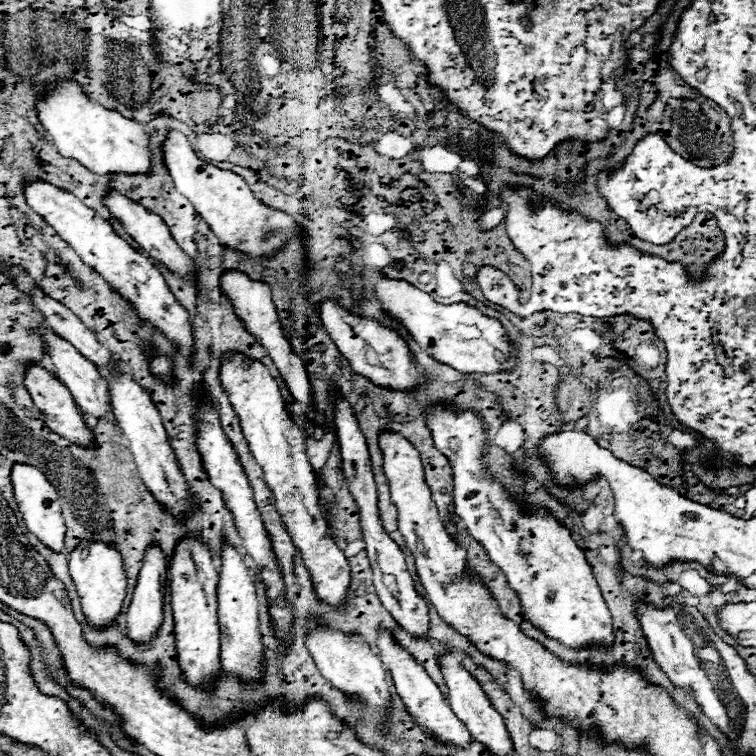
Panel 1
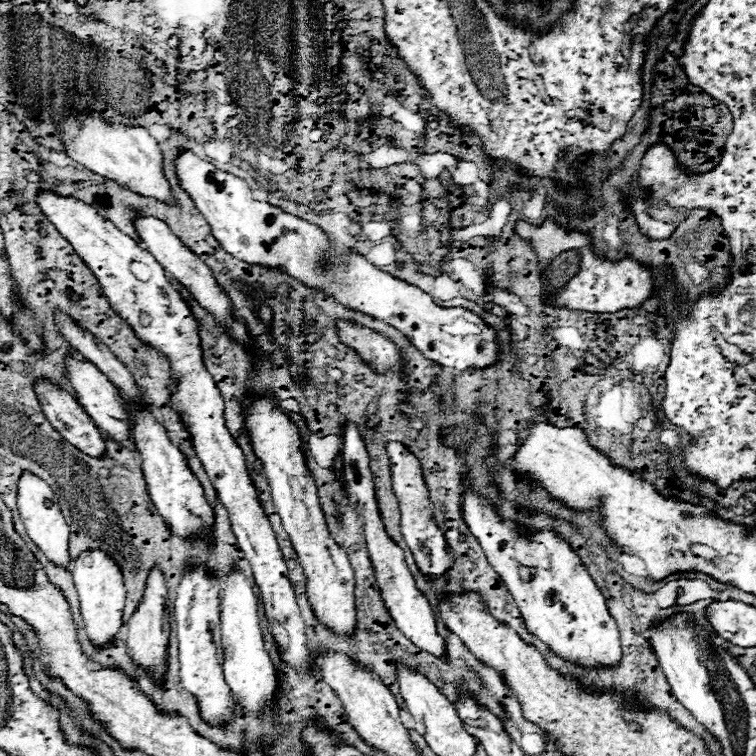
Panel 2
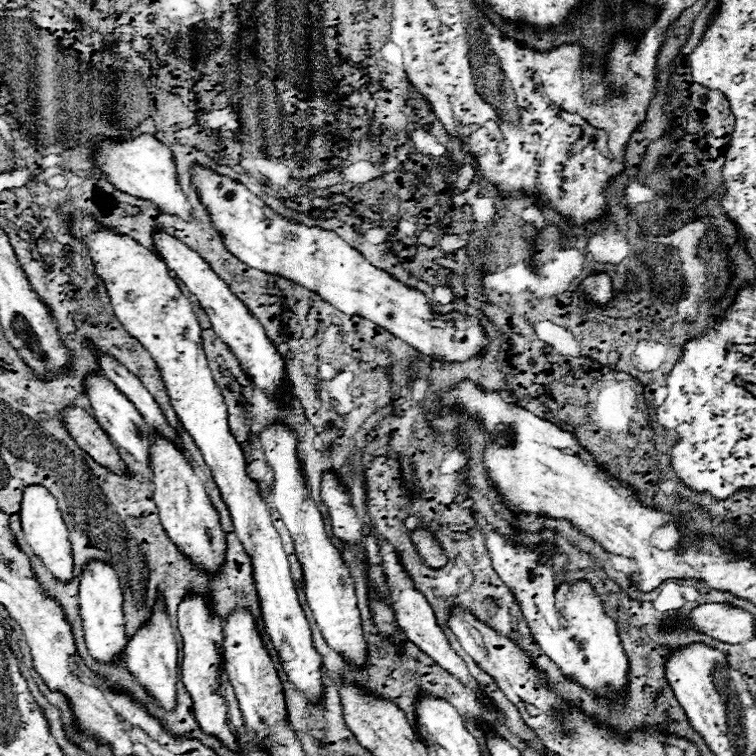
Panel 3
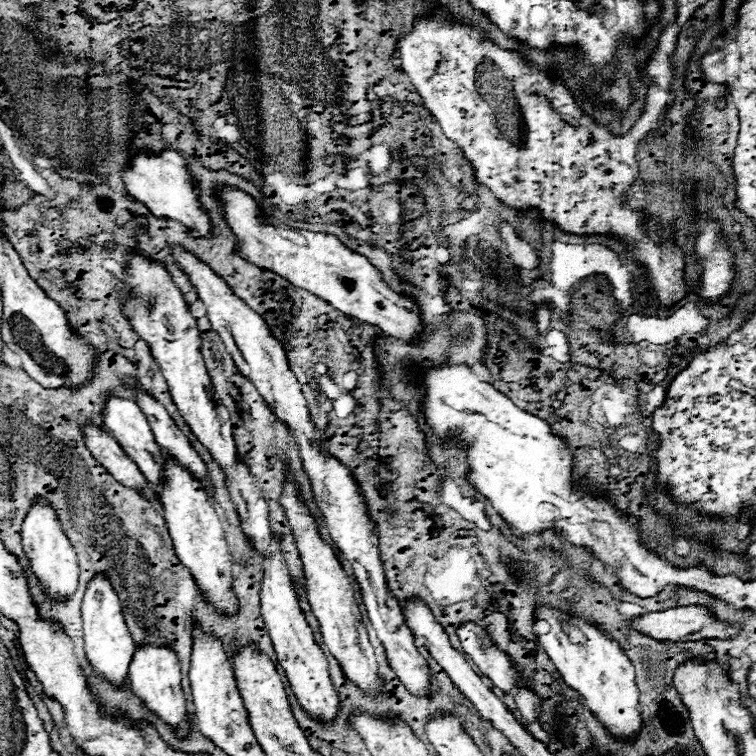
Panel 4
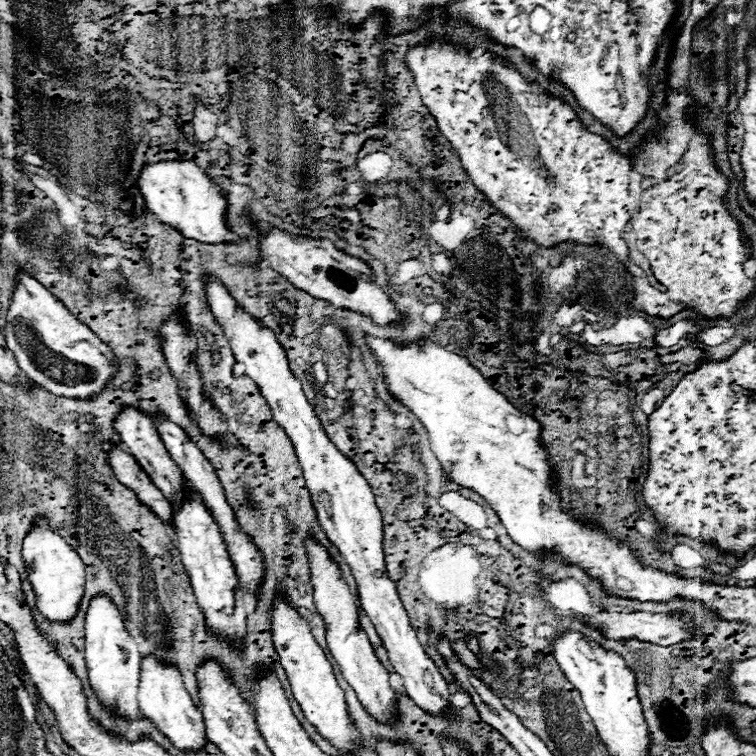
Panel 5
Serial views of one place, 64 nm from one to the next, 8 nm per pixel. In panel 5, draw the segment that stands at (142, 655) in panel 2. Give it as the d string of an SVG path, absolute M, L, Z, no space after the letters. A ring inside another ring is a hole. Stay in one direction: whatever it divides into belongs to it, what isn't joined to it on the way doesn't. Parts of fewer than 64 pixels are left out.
M154 654L140 660L140 682L138 682L138 708L150 718L160 732L164 732L176 748L198 750L204 746L204 722L198 708L192 704L190 694L182 684L182 676L176 666L162 664Z

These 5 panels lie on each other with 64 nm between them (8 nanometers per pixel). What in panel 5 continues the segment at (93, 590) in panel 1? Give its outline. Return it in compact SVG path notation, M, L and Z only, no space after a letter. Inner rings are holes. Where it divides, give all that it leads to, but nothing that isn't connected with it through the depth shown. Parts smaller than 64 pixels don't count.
M98 596L92 598L86 610L86 666L88 666L88 678L98 694L98 698L112 706L118 714L124 714L128 718L140 718L136 690L138 690L138 668L140 668L140 654L136 650L136 644L130 636L130 632L124 626L122 614L118 612L116 604L110 600L110 596Z

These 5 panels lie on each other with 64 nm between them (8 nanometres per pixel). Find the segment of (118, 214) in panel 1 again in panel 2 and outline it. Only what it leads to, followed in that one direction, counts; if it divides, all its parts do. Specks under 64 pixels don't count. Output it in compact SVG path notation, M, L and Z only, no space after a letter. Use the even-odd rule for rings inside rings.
M138 216L138 218L134 220L134 228L136 228L138 236L140 236L142 246L162 264L162 268L164 268L166 272L170 272L172 278L176 278L178 282L182 282L182 284L196 296L196 300L198 300L208 312L212 312L222 324L226 324L226 326L232 324L232 320L230 320L230 300L228 300L228 296L216 286L216 280L214 280L212 272L208 270L208 266L206 266L200 258L196 258L196 256L170 232L170 228L166 226L166 222L158 220L158 218L154 218L154 216Z

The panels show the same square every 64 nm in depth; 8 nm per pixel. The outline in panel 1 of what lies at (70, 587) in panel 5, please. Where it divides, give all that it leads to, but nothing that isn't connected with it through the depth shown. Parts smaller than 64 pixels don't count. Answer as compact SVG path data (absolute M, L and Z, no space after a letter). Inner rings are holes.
M16 462L12 466L12 488L14 488L14 498L18 504L18 510L28 526L28 530L40 540L44 542L48 548L52 548L54 552L60 552L64 546L64 534L66 534L66 526L64 526L64 518L60 512L60 500L58 494L54 490L54 486L48 482L48 478L34 466L30 464L20 464Z

